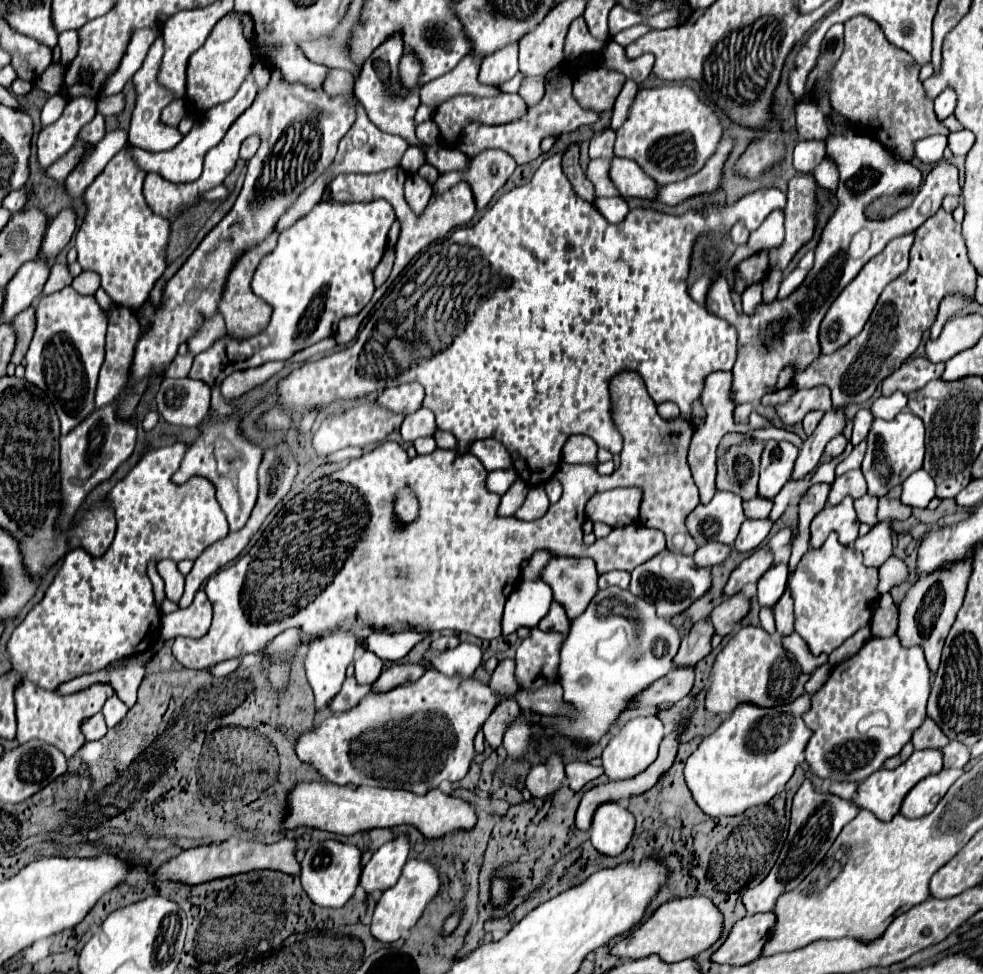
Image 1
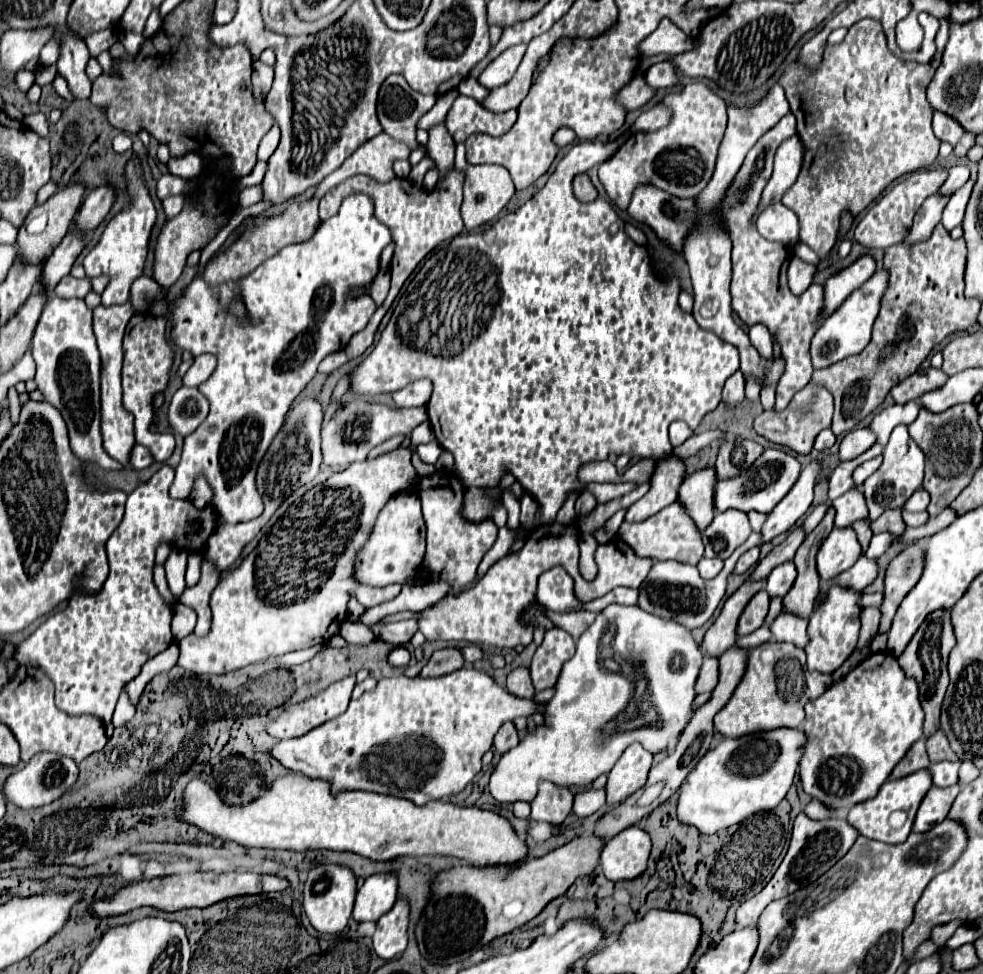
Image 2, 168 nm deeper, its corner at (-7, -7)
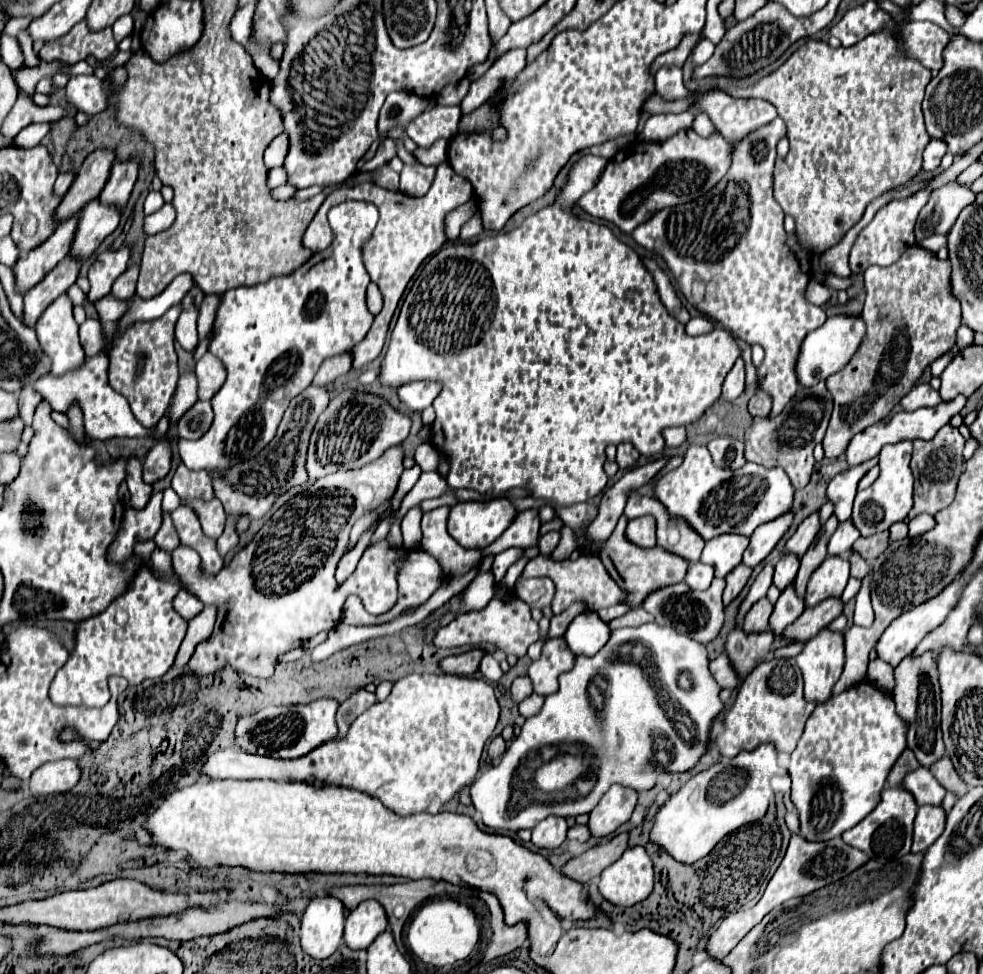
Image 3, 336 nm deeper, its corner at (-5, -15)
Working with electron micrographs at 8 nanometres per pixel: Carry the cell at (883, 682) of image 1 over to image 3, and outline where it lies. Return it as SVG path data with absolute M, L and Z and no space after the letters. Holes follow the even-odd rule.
M862 681L850 687L848 691L830 697L826 703L816 705L816 709L806 721L806 729L798 741L798 747L790 755L790 767L788 767L792 777L792 803L800 813L802 837L806 837L808 841L828 841L860 823L880 803L880 793L884 789L886 777L904 749L906 749L906 723L898 719L892 695L874 687L874 683ZM824 785L830 785L832 789L838 789L842 793L840 815L832 813L832 805L822 801L820 791Z

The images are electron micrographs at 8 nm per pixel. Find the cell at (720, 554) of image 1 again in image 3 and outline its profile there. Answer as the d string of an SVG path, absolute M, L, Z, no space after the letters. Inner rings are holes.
M694 563L694 565L690 565L684 581L690 585L690 589L700 589L702 591L702 589L710 587L712 577L714 577L714 569L710 565Z

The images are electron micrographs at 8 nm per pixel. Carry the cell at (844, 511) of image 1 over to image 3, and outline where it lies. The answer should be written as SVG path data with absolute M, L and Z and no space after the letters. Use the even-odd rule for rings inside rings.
M828 555L808 581L806 607L818 605L826 597L840 597L850 577L850 563L842 555Z

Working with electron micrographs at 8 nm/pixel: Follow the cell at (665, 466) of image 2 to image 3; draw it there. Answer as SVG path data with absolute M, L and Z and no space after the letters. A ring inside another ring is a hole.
M644 515L628 521L628 539L638 543L640 547L654 547L656 543L656 519L652 515Z

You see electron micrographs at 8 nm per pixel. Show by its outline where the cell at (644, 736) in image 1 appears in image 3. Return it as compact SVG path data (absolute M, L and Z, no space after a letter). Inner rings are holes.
M612 785L590 813L590 833L608 837L614 829L624 825L638 803L638 791L622 785Z

